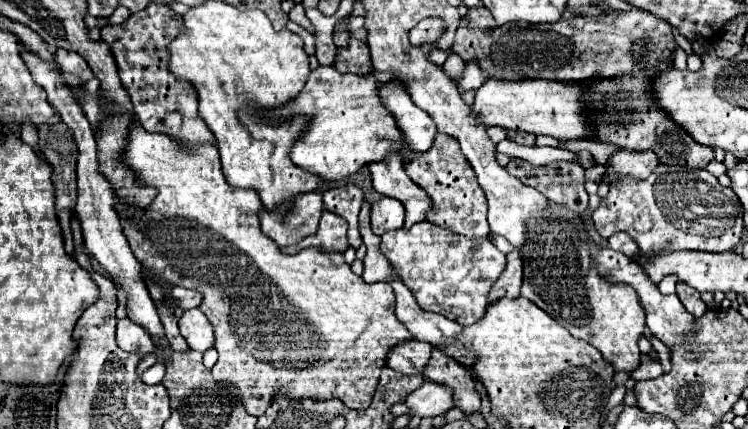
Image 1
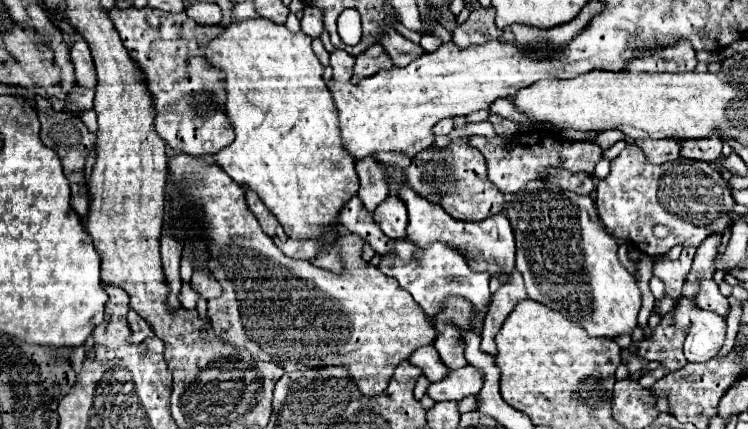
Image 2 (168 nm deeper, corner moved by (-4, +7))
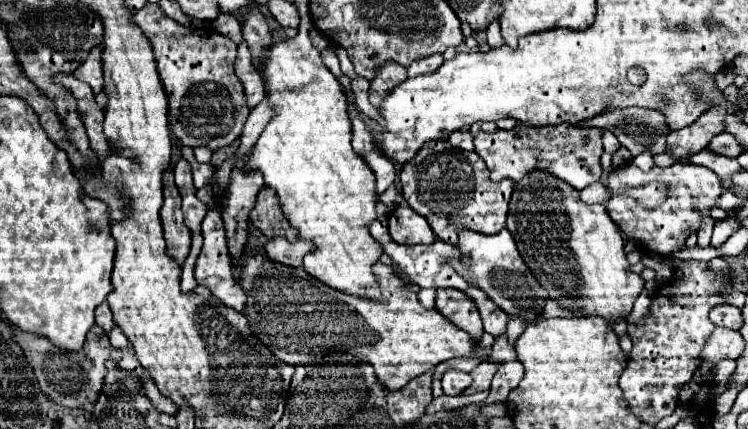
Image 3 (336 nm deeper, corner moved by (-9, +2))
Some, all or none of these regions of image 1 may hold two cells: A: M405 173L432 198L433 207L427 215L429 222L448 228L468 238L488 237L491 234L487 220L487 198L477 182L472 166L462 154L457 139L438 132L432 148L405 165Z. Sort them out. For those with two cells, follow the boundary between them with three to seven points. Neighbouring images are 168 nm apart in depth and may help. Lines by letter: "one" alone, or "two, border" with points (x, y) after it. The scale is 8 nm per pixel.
A: one

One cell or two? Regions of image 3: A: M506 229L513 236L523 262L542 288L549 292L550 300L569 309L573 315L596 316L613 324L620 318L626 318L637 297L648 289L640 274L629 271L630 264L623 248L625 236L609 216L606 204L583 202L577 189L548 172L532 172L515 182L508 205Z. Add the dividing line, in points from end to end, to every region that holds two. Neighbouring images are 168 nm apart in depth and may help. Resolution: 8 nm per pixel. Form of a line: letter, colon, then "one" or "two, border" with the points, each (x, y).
A: one

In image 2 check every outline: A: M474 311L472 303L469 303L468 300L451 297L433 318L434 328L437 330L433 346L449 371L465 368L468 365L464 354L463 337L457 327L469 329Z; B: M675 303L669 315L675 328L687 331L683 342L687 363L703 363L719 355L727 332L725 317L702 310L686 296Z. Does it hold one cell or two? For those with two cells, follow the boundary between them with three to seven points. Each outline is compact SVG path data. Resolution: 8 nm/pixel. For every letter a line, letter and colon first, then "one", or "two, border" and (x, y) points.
A: one
B: one

